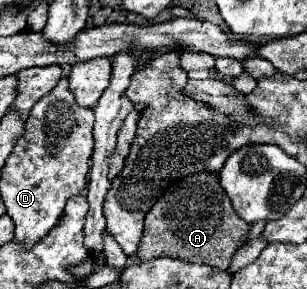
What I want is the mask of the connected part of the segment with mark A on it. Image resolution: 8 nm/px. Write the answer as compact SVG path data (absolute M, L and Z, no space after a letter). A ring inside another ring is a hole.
M195 172L181 178L177 184L173 184L171 190L153 204L153 208L145 216L145 232L137 248L137 258L153 260L153 258L167 256L167 258L177 258L183 262L197 262L197 264L207 264L219 270L227 270L235 250L245 242L249 230L251 230L251 224L247 224L245 220L237 216L229 196L223 192L219 184L219 176L213 172Z

